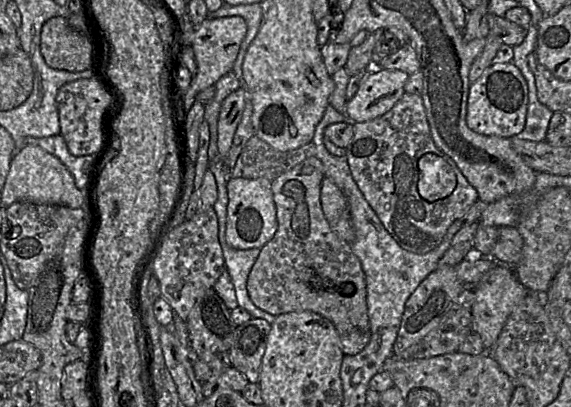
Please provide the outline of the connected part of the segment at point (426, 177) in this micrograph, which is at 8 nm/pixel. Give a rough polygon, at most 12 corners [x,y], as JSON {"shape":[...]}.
{"shape":[[442,157],[418,160],[417,190],[426,201],[449,195],[456,178]]}

